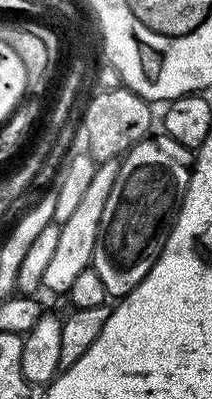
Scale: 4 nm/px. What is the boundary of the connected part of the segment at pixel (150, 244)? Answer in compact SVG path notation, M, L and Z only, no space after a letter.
M151 140L138 141L119 161L119 174L113 183L113 191L109 191L105 211L101 211L101 223L97 231L97 243L93 247L90 268L97 271L101 283L105 283L107 296L111 299L128 297L145 279L145 275L149 275L149 271L163 254L163 245L171 234L177 206L187 191L187 180L191 177L193 161L188 150L182 149L175 141Z

